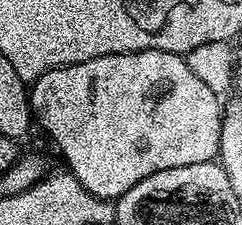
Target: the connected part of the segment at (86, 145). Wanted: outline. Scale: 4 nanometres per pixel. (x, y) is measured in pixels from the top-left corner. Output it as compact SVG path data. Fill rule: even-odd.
M141 50L140 52L126 52L125 54L105 54L101 58L89 58L89 62L81 62L80 64L69 64L66 68L54 68L45 74L41 74L33 81L29 88L31 97L31 110L34 119L41 127L47 131L47 136L53 143L59 147L59 152L63 155L66 171L77 178L77 182L81 182L81 186L85 186L85 190L89 190L89 194L93 194L98 200L110 200L112 202L124 196L130 188L137 186L137 182L141 182L145 178L149 178L149 174L157 174L161 170L173 170L177 166L193 166L201 162L212 162L219 155L219 139L221 138L221 122L223 121L223 109L221 107L220 97L213 94L213 90L209 90L209 86L205 86L205 82L201 82L201 78L197 78L197 74L193 74L193 70L189 70L186 59L178 52L166 52L165 50Z

